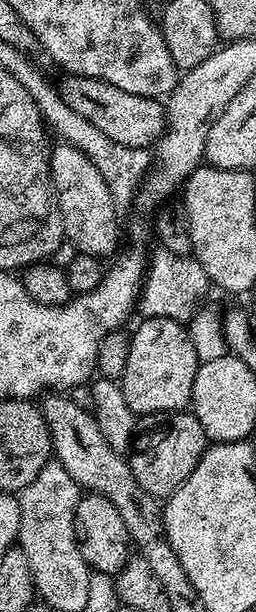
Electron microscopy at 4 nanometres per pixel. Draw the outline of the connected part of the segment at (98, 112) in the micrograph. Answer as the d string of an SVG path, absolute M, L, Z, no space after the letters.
M61 76L58 90L66 105L82 115L89 123L94 123L99 131L109 139L114 139L123 146L144 148L155 146L166 128L166 109L155 97L130 95L130 91L122 91L122 87L114 87L114 83L106 83L93 77Z

